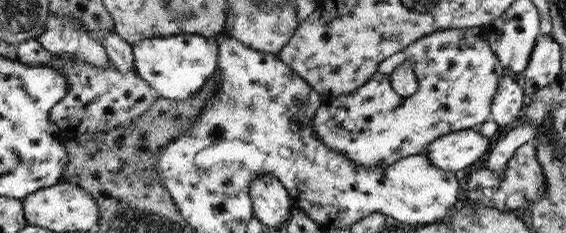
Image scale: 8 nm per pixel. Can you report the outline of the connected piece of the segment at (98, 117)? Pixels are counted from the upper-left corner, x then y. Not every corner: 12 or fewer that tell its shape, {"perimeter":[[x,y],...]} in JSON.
{"perimeter":[[18,43],[17,60],[48,64],[69,92],[50,121],[74,129],[125,127],[152,110],[157,95],[136,70],[122,74]]}

